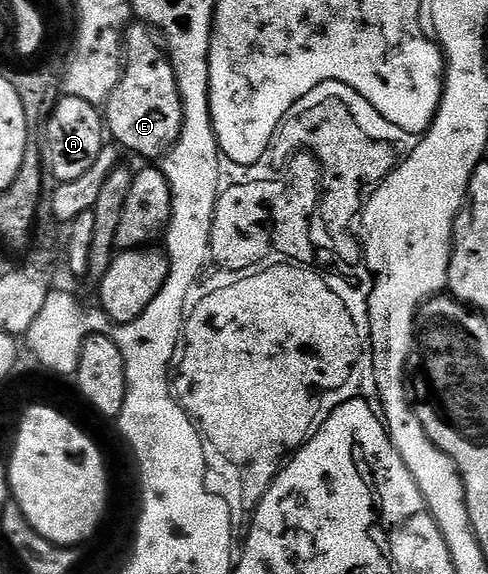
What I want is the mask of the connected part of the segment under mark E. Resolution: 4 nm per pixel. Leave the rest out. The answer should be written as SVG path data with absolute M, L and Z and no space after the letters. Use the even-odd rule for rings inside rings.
M142 21L132 22L125 32L123 76L105 104L105 127L110 138L112 135L124 152L132 151L143 161L162 160L179 139L183 128L183 106L173 65L160 40Z

